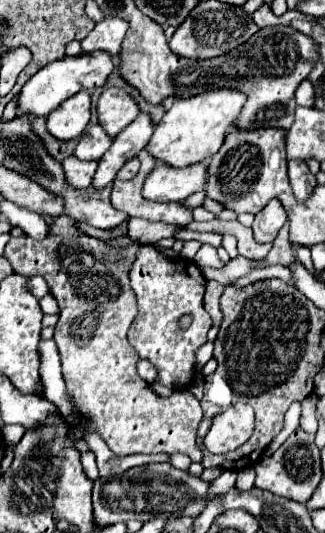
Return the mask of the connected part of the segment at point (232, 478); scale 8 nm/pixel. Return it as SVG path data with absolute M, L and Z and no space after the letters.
M225 470L220 477L211 482L210 491L206 496L206 500L211 500L217 495L226 493L235 485L237 476L237 470Z

